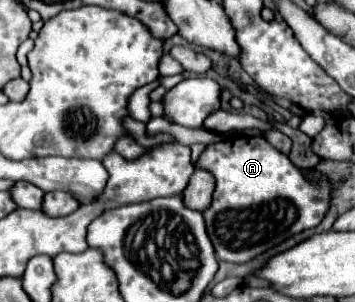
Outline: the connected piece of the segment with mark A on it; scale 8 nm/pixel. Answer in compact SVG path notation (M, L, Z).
M236 135L208 145L196 165L210 169L216 177L214 197L204 211L204 219L206 233L218 259L248 263L288 237L316 227L328 211L328 181L318 175L318 185L308 183L302 169L298 169L288 155L274 149L264 137Z

